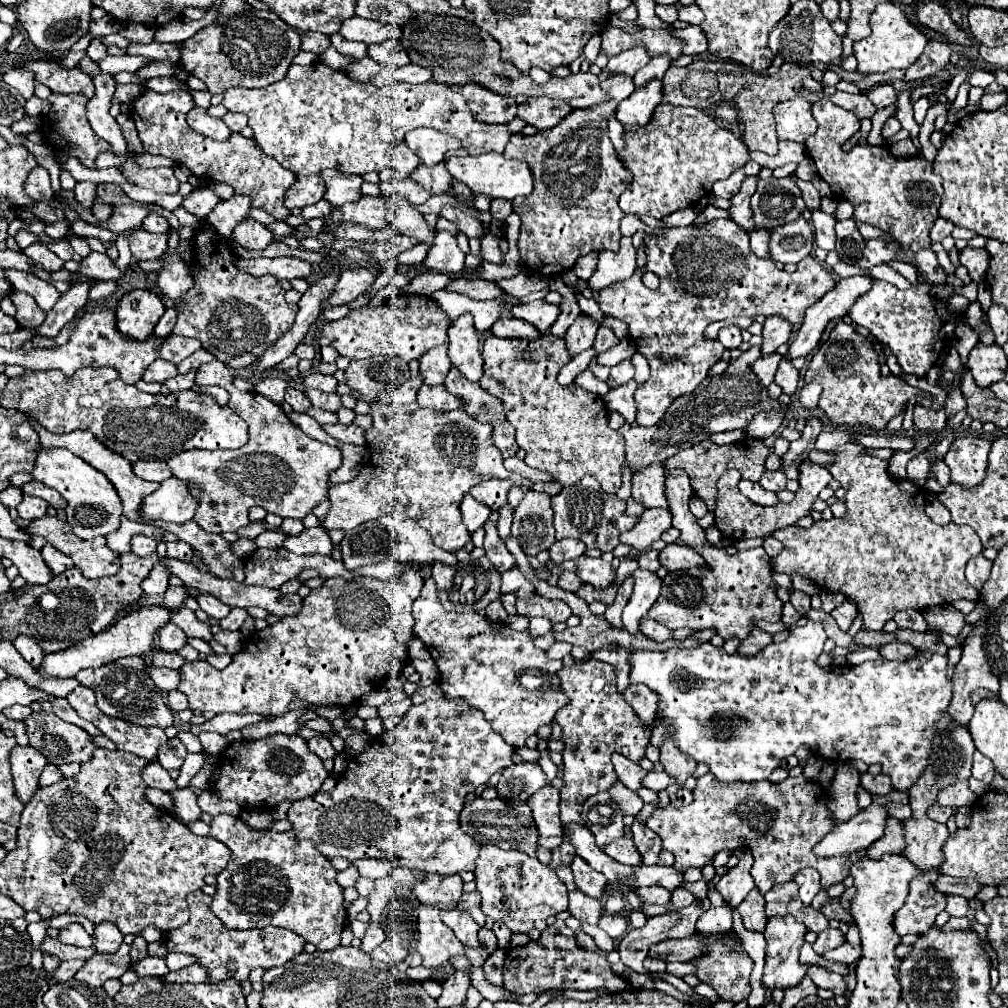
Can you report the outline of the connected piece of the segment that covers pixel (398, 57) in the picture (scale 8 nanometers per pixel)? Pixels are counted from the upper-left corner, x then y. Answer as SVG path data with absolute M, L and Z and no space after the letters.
M390 39L384 43L368 45L368 57L374 59L376 63L388 65L388 67L400 67L400 65L410 63L400 39Z

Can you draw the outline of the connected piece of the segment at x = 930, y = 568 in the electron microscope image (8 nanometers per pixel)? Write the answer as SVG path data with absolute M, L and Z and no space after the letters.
M850 441L844 447L836 449L836 461L828 467L834 479L840 481L844 489L848 489L846 515L842 519L818 521L812 527L784 527L774 531L772 535L784 545L782 551L770 559L772 571L802 575L810 579L816 587L824 591L836 591L852 599L862 615L862 629L880 631L886 621L894 617L896 611L902 609L918 609L924 611L932 605L948 605L956 599L978 599L978 591L966 581L964 567L968 559L982 553L980 537L968 525L936 525L924 513L926 507L926 489L918 487L910 481L892 481L888 475L888 465L864 453L858 443Z

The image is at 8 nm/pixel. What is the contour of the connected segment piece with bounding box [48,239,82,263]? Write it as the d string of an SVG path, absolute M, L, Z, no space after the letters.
M60 239L60 241L54 241L54 243L50 243L48 245L48 249L50 251L54 251L62 261L70 261L70 259L74 259L74 261L82 261L82 257L78 255L78 253L74 253L74 249L70 247L70 243L66 241L66 239Z

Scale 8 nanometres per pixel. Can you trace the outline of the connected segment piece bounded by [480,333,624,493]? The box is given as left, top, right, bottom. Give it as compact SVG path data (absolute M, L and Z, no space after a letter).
M490 335L482 349L484 357L484 375L480 379L480 387L488 393L500 397L504 403L508 403L506 417L516 427L516 441L526 451L526 465L546 471L552 475L562 487L578 483L584 475L592 475L598 479L602 491L616 493L622 485L622 463L624 463L624 437L610 429L608 425L608 409L602 401L602 397L584 391L582 387L576 387L574 383L568 387L558 385L556 375L560 367L564 367L570 361L570 355L566 351L566 343L560 337L542 335L540 341L526 341L526 339L500 339Z

